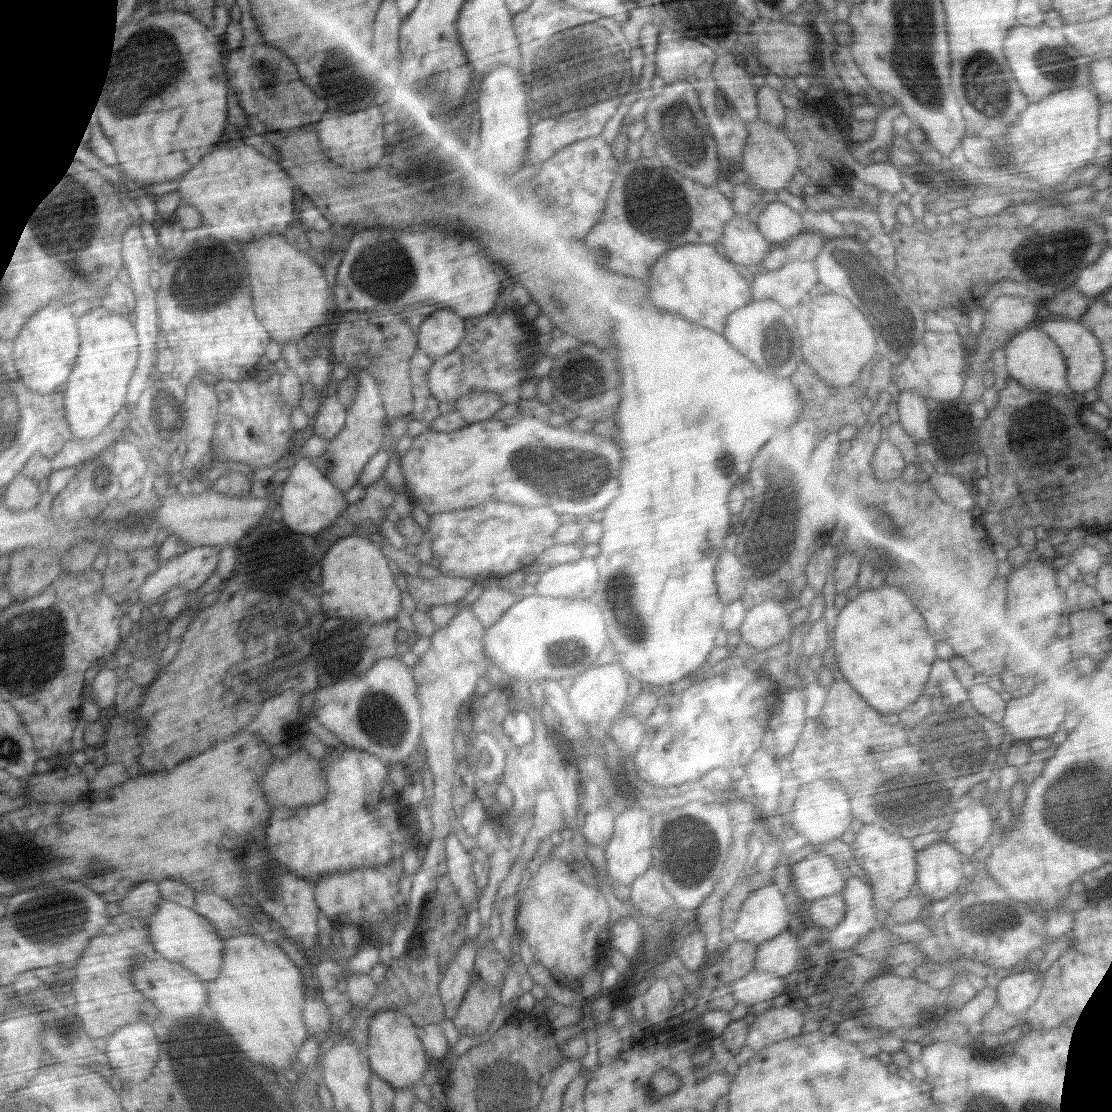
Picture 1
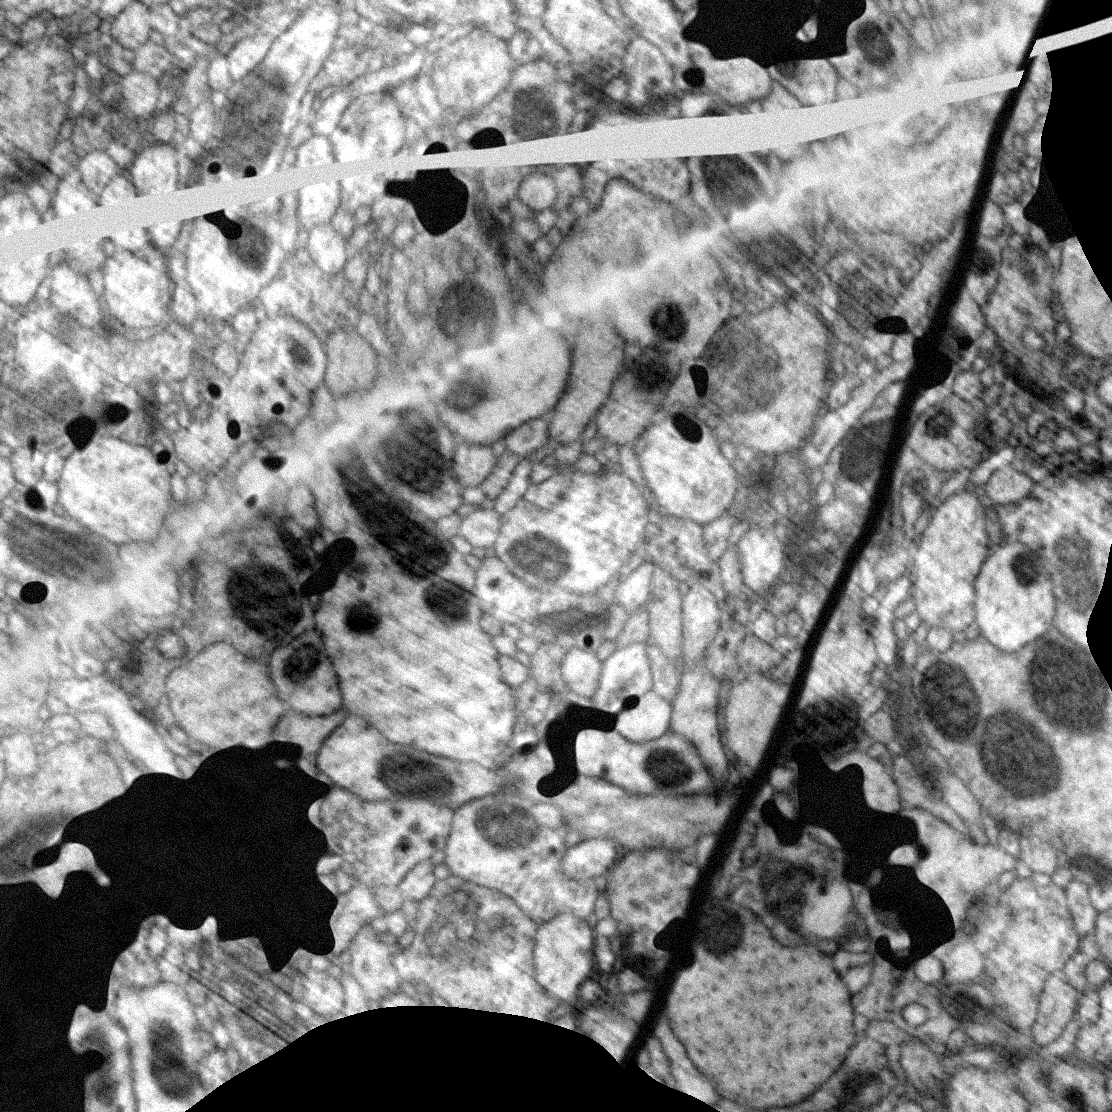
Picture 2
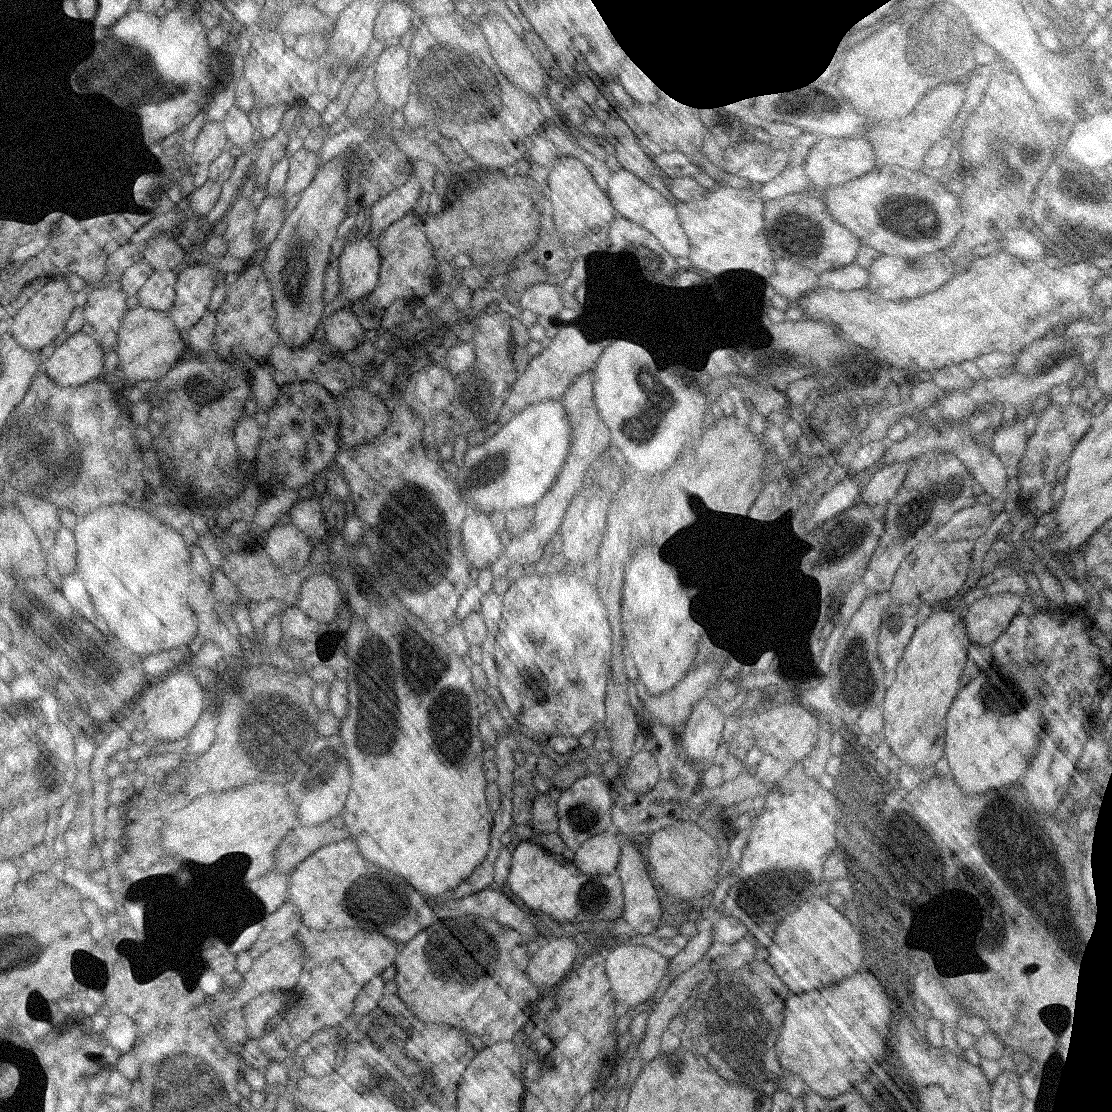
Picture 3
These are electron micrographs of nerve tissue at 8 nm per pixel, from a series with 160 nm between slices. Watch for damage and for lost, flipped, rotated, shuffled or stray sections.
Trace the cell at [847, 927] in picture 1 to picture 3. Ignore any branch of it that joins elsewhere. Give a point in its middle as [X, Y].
[107, 304]

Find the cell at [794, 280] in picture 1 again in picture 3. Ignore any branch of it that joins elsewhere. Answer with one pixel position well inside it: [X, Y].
[300, 843]

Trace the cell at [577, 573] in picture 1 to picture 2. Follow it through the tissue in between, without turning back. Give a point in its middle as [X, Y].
[473, 463]

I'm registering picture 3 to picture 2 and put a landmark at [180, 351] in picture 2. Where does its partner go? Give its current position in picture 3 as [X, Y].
[180, 402]

